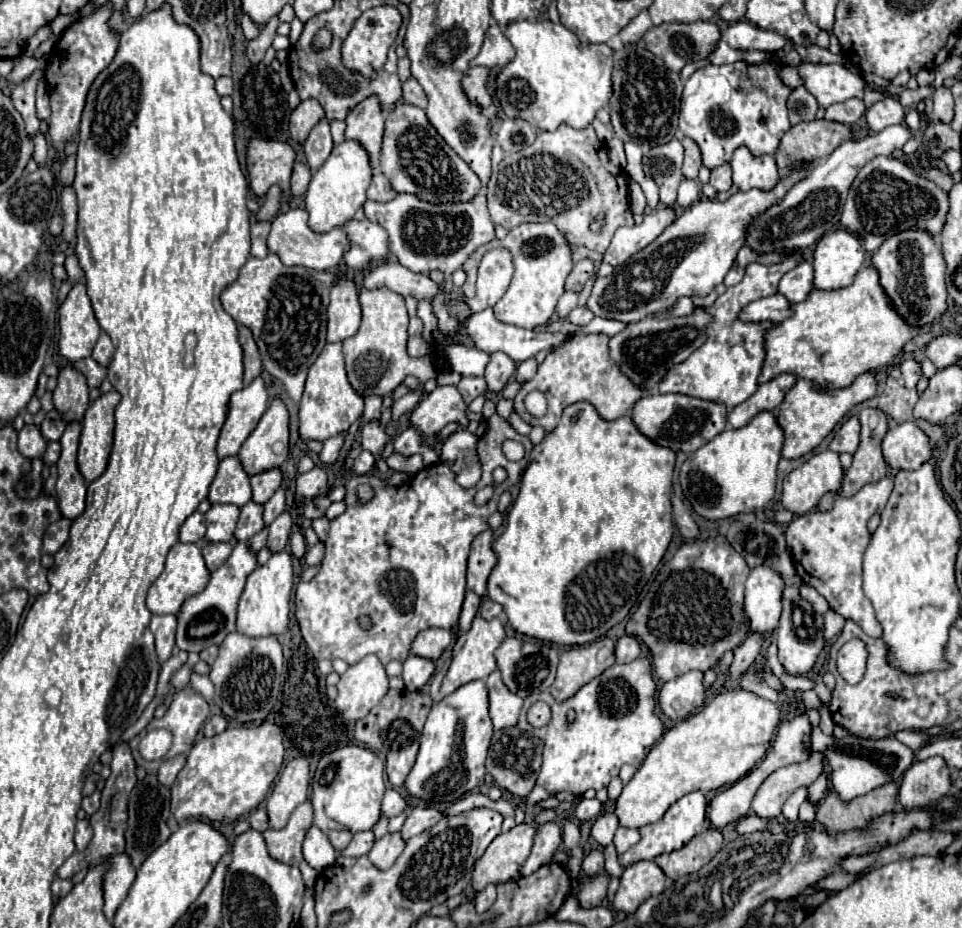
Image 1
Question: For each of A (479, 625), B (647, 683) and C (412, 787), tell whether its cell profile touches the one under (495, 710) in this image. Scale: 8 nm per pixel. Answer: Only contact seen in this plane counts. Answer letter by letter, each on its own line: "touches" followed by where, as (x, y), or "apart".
A: touches (490, 673)
B: touches (520, 711)
C: touches (487, 706)

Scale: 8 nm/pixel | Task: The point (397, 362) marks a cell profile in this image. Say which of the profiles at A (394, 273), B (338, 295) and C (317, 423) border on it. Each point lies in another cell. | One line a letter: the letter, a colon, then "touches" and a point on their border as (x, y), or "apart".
A: touches (383, 287)
B: touches (361, 317)
C: touches (346, 374)

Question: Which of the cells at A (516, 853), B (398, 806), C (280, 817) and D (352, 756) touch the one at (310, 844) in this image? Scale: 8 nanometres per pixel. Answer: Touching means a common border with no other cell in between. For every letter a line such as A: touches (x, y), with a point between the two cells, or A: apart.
A: apart
B: apart
C: apart
D: touches (319, 829)

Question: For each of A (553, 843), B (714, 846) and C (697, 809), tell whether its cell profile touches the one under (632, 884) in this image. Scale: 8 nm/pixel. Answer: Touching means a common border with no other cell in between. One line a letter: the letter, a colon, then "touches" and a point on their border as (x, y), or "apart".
A: apart
B: touches (661, 869)
C: touches (639, 861)

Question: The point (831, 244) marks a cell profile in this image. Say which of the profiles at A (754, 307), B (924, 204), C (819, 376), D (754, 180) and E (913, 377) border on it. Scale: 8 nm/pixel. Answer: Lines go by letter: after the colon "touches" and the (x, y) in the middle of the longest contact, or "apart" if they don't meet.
A: apart
B: touches (856, 237)
C: touches (841, 287)
D: apart
E: apart

